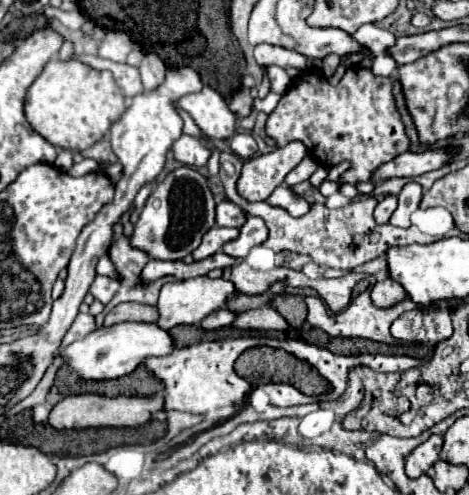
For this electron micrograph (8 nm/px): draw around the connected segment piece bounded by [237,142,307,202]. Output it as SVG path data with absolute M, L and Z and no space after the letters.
M289 142L283 148L247 160L243 164L241 178L237 180L239 194L249 202L267 200L305 156L307 150L301 142Z

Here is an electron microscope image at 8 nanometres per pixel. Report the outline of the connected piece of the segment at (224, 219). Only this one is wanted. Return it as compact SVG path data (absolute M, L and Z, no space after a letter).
M223 200L217 204L217 216L215 216L217 226L235 226L241 228L241 222L245 222L245 210L239 208L237 204Z

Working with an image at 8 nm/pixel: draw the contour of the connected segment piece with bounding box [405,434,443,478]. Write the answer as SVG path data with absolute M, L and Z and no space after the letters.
M431 436L427 442L419 444L405 460L405 472L409 478L419 478L421 474L427 474L427 470L439 460L439 452L443 446L441 436Z

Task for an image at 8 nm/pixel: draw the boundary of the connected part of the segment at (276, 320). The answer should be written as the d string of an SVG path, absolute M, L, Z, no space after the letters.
M263 306L257 310L247 310L237 314L237 320L233 322L233 326L243 328L243 330L287 330L289 324L287 320L277 314L277 310L273 310L273 306Z

